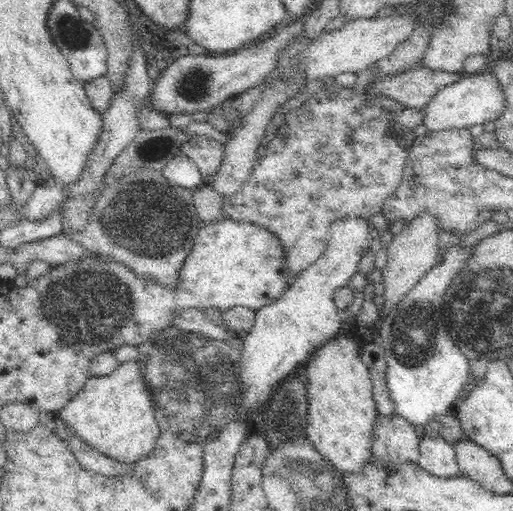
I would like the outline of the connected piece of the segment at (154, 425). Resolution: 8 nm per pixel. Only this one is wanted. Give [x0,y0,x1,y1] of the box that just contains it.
[55,360,160,463]

